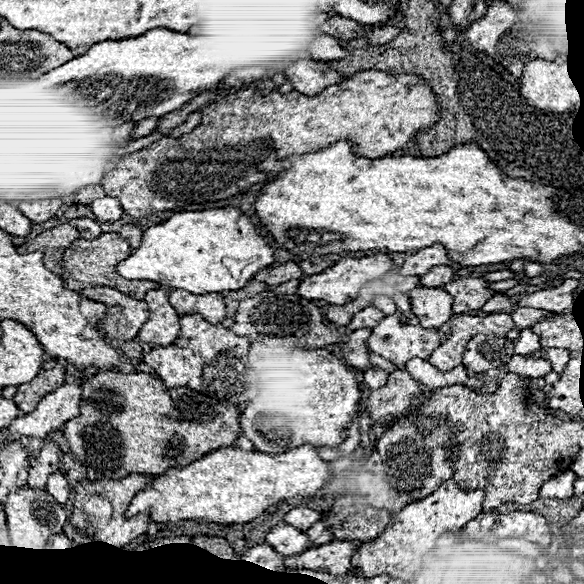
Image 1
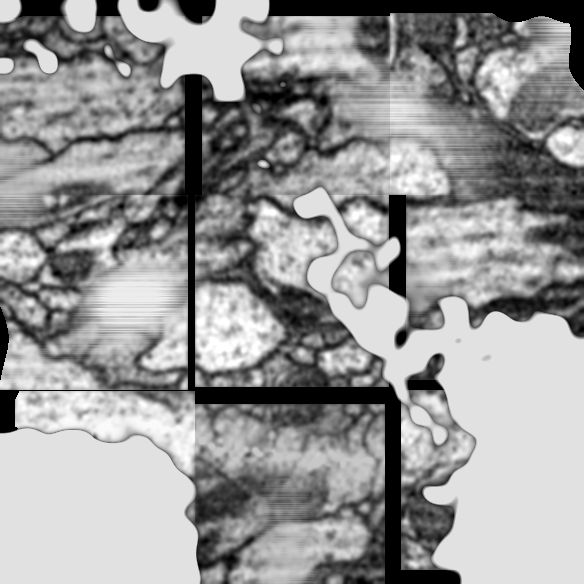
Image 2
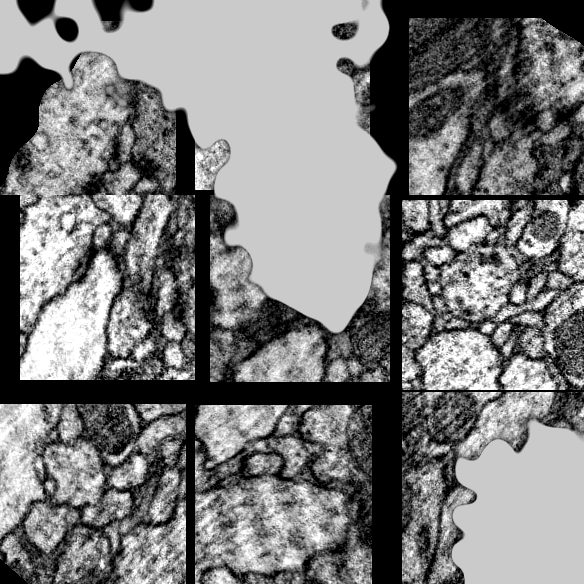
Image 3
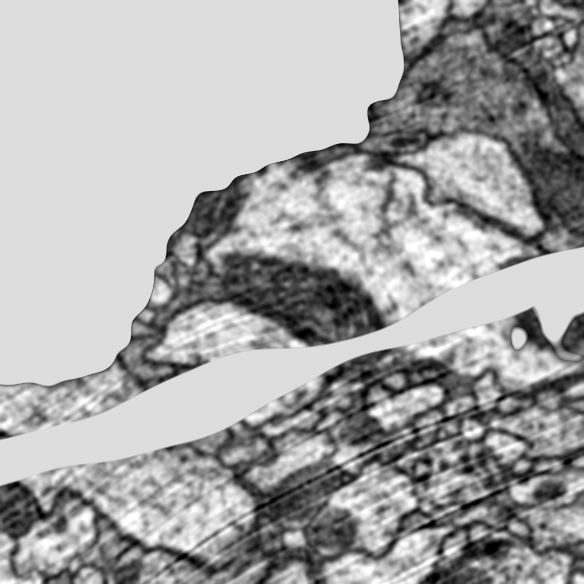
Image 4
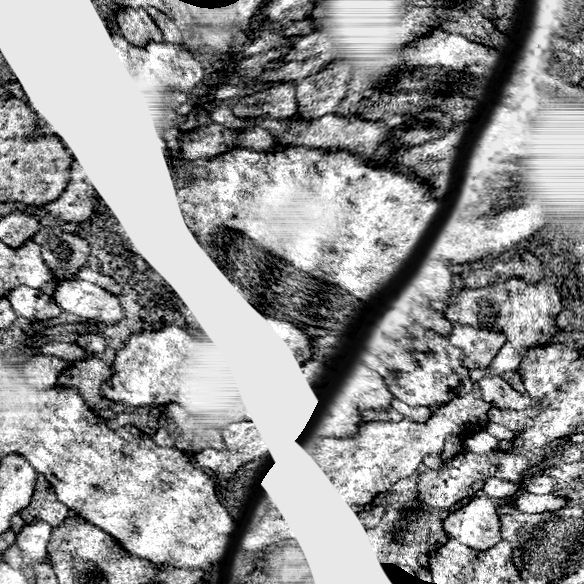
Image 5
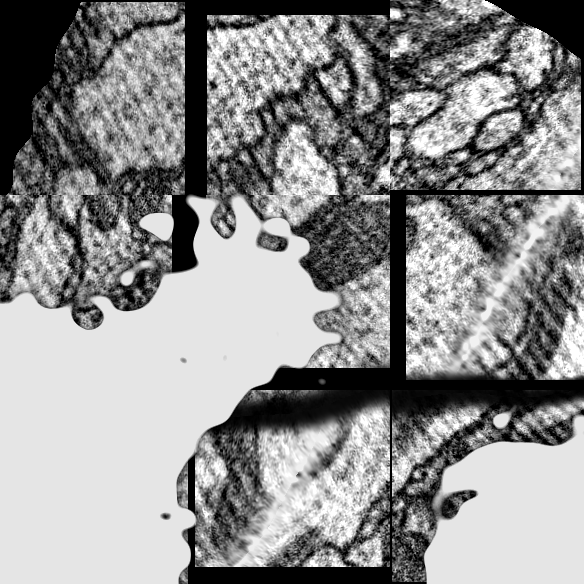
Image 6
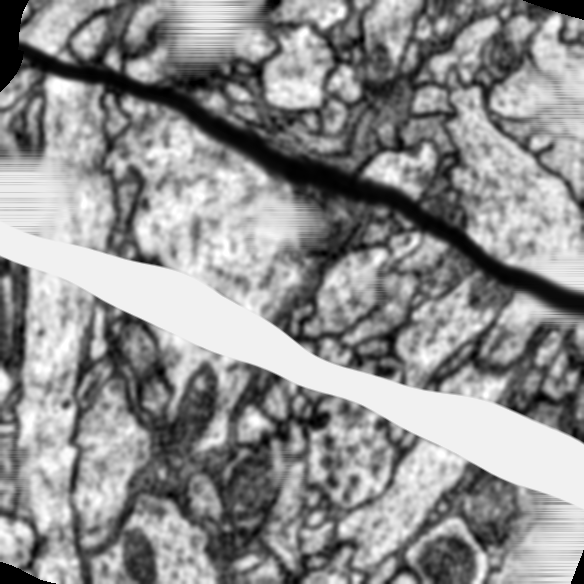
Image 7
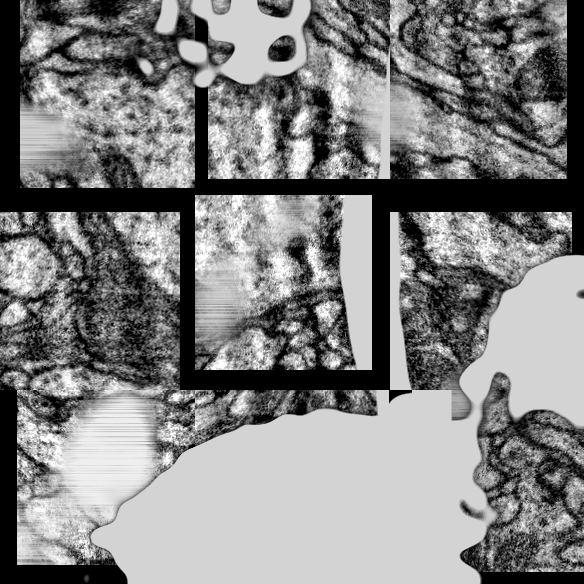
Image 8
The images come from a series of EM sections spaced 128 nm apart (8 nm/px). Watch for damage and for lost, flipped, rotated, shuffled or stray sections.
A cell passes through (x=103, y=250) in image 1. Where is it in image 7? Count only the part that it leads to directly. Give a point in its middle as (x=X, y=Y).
(x=429, y=128)

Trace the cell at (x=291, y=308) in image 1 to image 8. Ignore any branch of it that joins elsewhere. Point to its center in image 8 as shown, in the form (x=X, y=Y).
(x=247, y=403)

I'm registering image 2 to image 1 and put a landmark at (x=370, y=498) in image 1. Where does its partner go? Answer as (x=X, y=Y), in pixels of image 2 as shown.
(x=406, y=535)

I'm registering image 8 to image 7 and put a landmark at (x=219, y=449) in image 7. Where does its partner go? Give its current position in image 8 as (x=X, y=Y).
(x=419, y=332)

